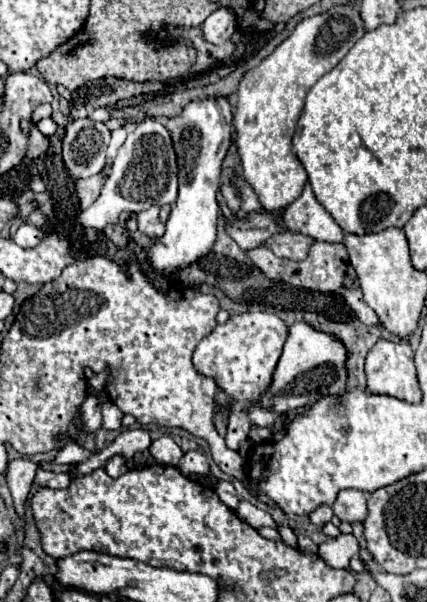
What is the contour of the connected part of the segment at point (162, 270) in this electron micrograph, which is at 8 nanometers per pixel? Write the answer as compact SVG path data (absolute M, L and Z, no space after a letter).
M226 98L196 100L184 106L182 114L166 120L166 128L172 134L174 148L178 154L178 198L172 206L170 218L166 222L166 232L150 248L146 248L146 260L156 274L162 274L168 282L172 274L194 264L198 258L206 256L216 240L218 222L218 202L216 190L220 188L222 160L232 142L232 110Z

